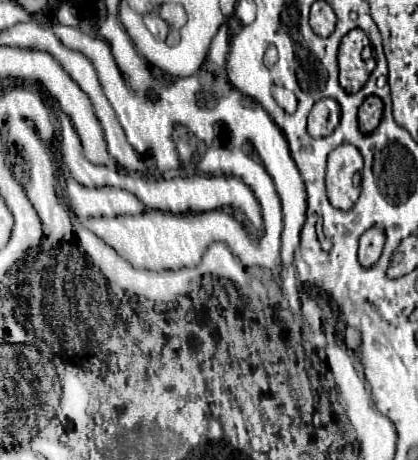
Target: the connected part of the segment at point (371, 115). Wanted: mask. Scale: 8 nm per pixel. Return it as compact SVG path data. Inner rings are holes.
M370 95L364 99L364 103L358 109L358 123L362 133L372 133L382 117L382 99L376 95Z

